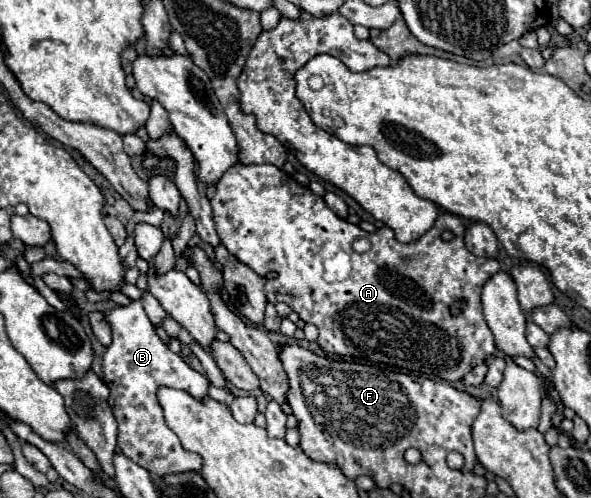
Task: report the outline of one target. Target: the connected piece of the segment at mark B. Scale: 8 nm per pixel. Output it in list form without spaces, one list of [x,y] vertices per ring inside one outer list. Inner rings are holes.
[[[131,300],[129,306],[117,306],[107,312],[107,322],[113,330],[113,342],[107,346],[103,356],[103,376],[105,384],[111,390],[109,406],[119,424],[119,450],[133,460],[135,464],[147,468],[157,476],[181,474],[181,472],[199,472],[201,456],[185,452],[179,436],[169,430],[163,418],[163,410],[157,402],[157,388],[167,386],[187,390],[195,398],[207,396],[209,380],[207,376],[189,368],[177,354],[173,354],[157,336],[153,324],[149,322],[143,302]]]

